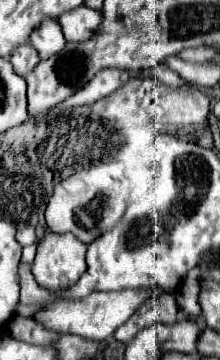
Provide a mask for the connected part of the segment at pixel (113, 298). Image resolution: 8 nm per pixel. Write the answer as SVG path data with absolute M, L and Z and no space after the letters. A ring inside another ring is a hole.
M108 291L108 293L90 293L86 299L78 301L56 301L54 305L48 305L44 309L38 309L32 317L46 329L56 329L60 333L74 333L84 339L92 341L104 341L108 339L148 297L154 297L160 291Z

